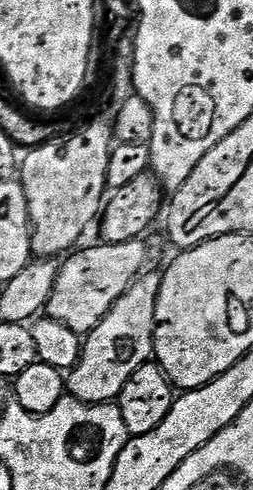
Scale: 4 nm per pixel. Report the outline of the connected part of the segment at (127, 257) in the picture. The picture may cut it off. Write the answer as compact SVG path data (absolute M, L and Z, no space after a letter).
M146 240L104 245L96 243L88 249L79 247L59 265L59 274L53 283L53 295L49 295L46 316L57 323L65 323L69 331L86 335L94 331L97 323L129 291L129 287L148 268Z

